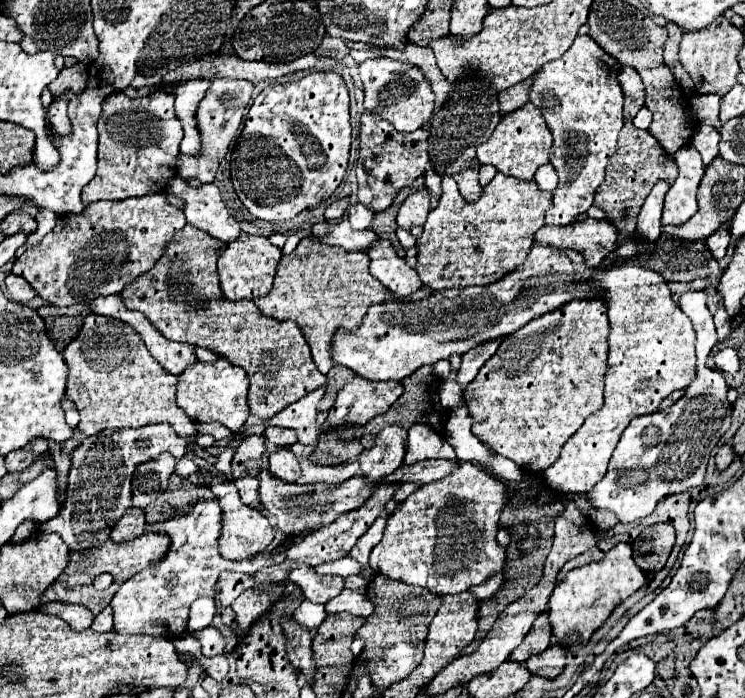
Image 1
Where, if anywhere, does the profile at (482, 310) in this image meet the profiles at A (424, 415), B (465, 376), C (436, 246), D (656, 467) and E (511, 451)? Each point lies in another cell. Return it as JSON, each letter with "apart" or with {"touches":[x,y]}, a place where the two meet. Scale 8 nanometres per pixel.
{"A":{"touches":[414,371]},"B":{"touches":[480,343]},"C":{"touches":[489,283]},"D":{"touches":[622,433]},"E":{"touches":[606,368]}}

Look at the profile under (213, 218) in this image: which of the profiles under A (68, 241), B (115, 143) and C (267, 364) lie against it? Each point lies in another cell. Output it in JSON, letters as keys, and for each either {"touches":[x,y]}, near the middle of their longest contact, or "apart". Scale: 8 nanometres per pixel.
{"A":{"touches":[184,215]},"B":{"touches":[167,181]},"C":{"touches":[206,232]}}

